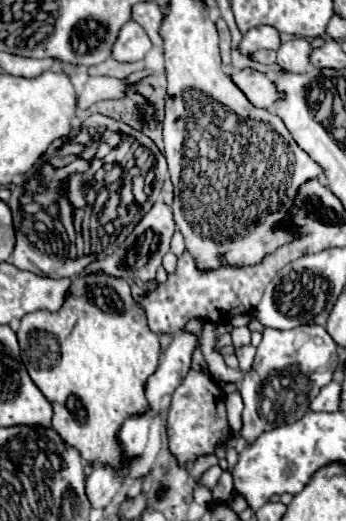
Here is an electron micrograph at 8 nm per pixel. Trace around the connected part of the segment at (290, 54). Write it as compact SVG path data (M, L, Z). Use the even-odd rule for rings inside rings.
M304 38L288 40L276 50L276 64L284 72L308 72L312 68L312 64L308 64L310 50L312 46Z

